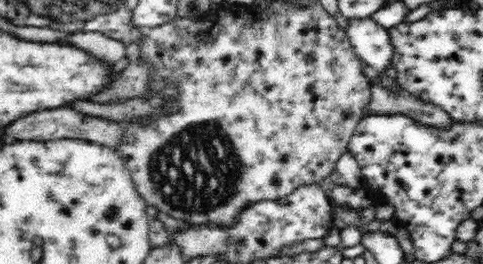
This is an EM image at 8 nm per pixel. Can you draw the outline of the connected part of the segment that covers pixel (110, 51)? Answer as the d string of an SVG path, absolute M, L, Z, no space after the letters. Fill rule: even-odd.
M77 33L71 37L63 37L57 41L57 45L71 45L79 51L85 51L89 57L101 61L107 67L113 67L125 56L126 48L120 41L109 39L100 33Z

